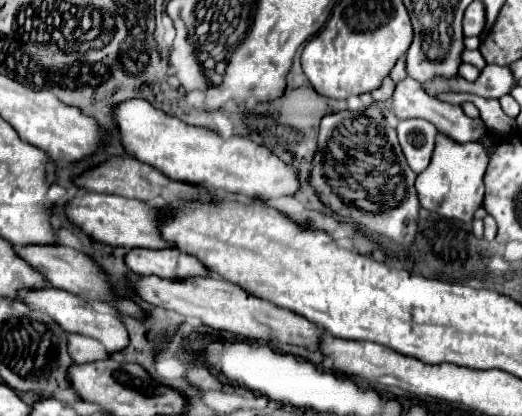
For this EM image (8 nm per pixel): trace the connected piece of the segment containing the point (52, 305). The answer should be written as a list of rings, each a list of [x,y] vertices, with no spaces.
[[[46,286],[46,288],[40,288],[40,290],[32,290],[32,288],[22,288],[18,292],[18,300],[26,302],[26,304],[32,304],[36,308],[42,308],[52,320],[56,320],[66,332],[76,332],[76,334],[84,334],[84,336],[90,336],[90,338],[96,338],[98,342],[102,342],[106,346],[106,352],[112,354],[112,352],[120,352],[122,348],[126,348],[128,344],[128,332],[122,324],[122,320],[118,316],[114,316],[112,312],[108,310],[98,310],[94,304],[78,298],[76,294],[70,294],[66,290],[60,290],[60,288],[54,288],[54,286]]]

